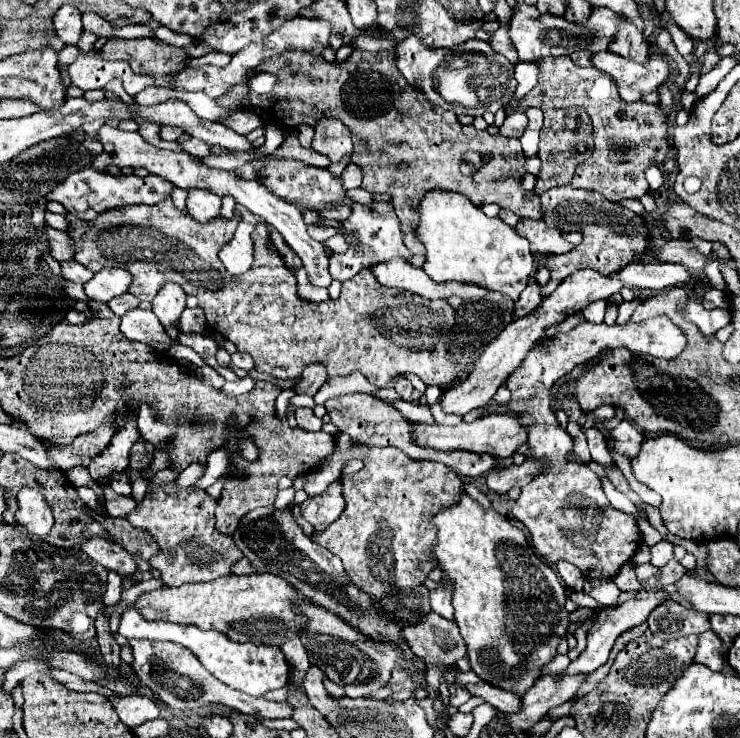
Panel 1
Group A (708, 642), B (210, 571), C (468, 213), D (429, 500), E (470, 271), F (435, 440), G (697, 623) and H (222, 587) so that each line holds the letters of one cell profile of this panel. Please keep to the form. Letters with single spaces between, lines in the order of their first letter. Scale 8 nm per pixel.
A
B
C E
D
F
G
H

